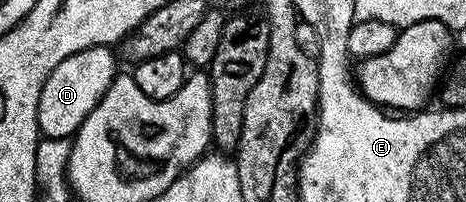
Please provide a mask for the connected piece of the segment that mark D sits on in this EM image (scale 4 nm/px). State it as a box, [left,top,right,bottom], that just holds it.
[38,46,120,138]

